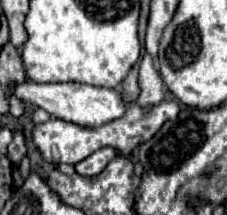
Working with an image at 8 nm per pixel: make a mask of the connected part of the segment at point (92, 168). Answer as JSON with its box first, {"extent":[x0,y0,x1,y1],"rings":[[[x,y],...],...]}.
{"extent":[74,148,116,178],"rings":[[[100,148],[94,154],[90,154],[88,158],[84,158],[82,162],[78,162],[74,168],[84,178],[94,178],[94,176],[98,176],[108,166],[108,162],[114,156],[116,156],[116,150],[114,148]]]}

